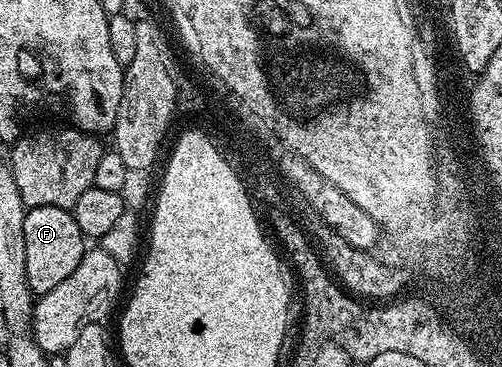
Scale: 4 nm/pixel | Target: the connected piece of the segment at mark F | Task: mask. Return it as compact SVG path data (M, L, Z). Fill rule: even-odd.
M39 206L28 209L23 218L23 258L25 281L34 297L41 297L53 290L63 278L69 277L79 266L87 251L87 237L79 230L72 211L59 206Z

